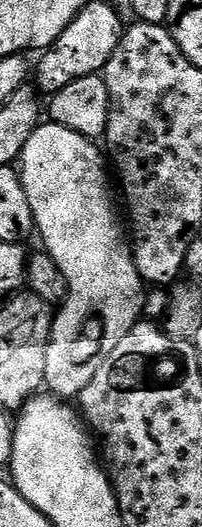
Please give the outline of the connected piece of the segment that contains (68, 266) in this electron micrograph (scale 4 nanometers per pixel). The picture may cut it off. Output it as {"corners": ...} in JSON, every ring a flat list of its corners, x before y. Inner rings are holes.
{"corners":[[53,122,39,123,20,157,24,194,28,194,28,206,32,206,37,235,42,235,41,247,54,259,67,286,65,299,54,316,54,325,50,327,46,367,45,387,59,398,81,397,84,386,92,382,104,358,108,358,108,354,120,346,120,338,124,338,124,334,128,334,128,330,132,330,141,317,138,315,142,312,144,281,138,277,123,221,122,224,118,221,118,212,110,197,106,168,108,172,107,157,95,141]]}

